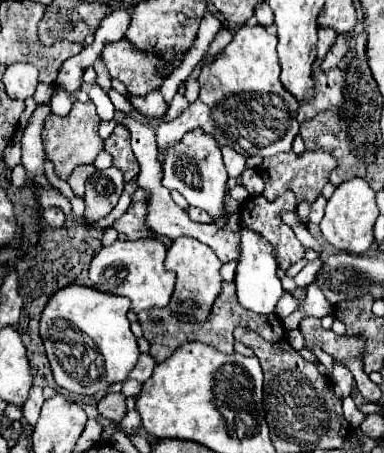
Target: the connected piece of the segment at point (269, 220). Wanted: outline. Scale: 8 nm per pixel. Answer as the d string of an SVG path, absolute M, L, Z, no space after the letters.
M287 192L275 202L267 202L263 196L247 198L239 208L241 224L263 236L275 248L281 270L287 270L305 256L305 248L297 240L293 230L279 218L279 214L285 210L295 210L293 192Z

